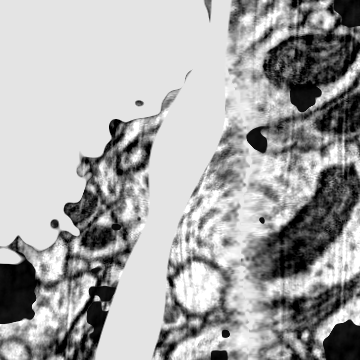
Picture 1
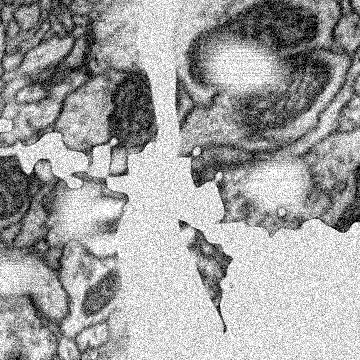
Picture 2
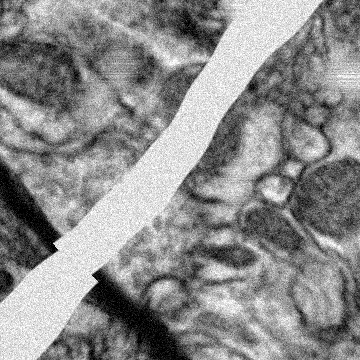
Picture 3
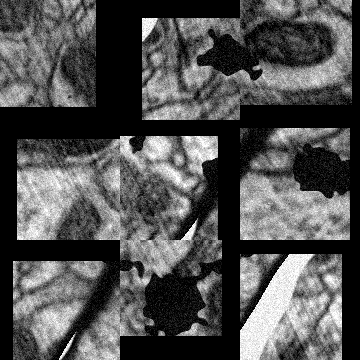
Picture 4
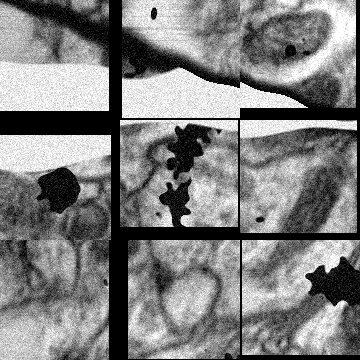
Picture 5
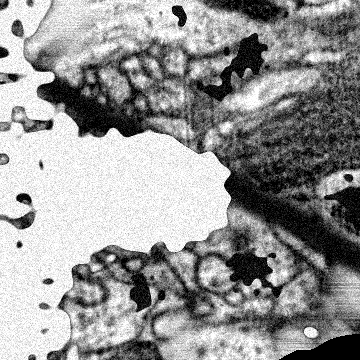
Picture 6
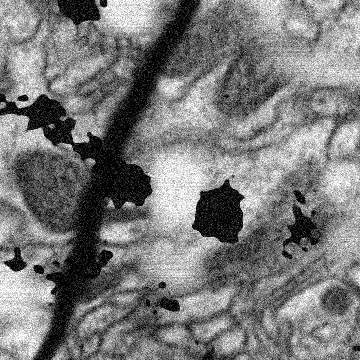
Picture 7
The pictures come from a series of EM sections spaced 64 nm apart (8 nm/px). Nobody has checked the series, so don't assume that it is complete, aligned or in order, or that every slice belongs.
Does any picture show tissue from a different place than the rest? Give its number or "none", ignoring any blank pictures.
6

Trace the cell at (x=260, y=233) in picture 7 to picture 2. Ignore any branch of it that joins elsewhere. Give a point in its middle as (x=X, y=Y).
(x=256, y=217)

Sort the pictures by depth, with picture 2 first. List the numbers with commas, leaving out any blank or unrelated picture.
2, 7, 3, 1, 5, 4

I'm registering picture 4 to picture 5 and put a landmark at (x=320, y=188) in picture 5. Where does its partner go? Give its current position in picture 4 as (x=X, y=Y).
(x=84, y=208)

